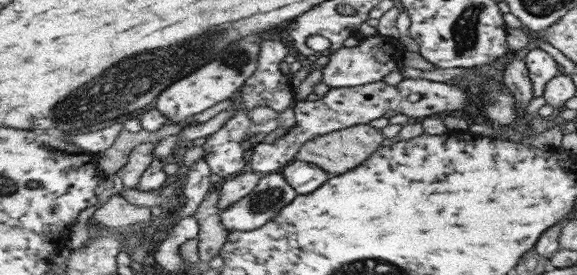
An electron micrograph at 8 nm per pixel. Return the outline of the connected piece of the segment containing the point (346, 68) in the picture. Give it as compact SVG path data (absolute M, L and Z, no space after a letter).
M381 35L364 37L353 48L343 48L331 55L330 61L321 68L323 73L322 82L330 88L361 87L367 83L383 80L387 74L397 70L401 73L402 55L405 49L398 39Z

